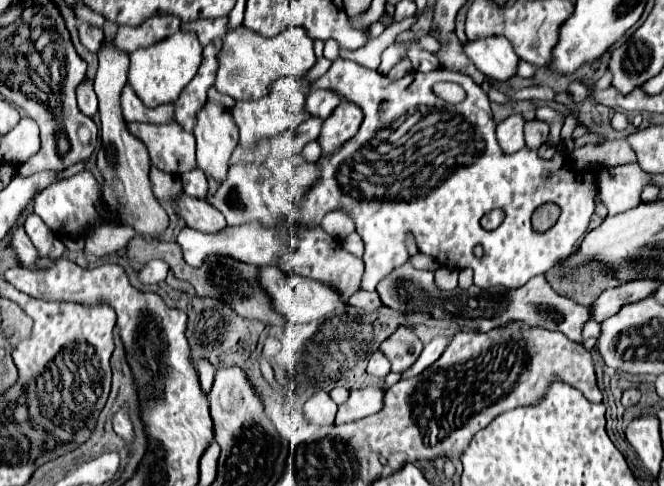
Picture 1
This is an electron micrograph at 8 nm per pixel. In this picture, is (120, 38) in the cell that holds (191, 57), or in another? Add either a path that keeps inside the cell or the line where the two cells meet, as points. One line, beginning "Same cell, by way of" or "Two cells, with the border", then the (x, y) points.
Two cells, with the border (130, 54), (133, 51), (140, 50), (141, 47), (153, 46), (153, 43), (169, 38), (180, 30)

